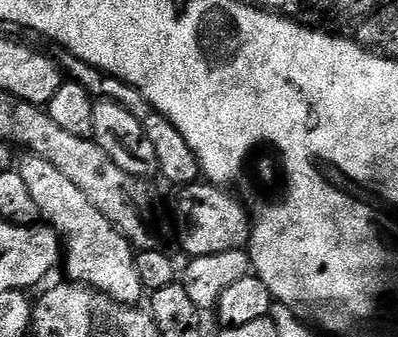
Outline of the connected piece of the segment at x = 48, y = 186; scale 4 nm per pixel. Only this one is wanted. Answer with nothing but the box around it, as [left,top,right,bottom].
[16,153,144,304]

